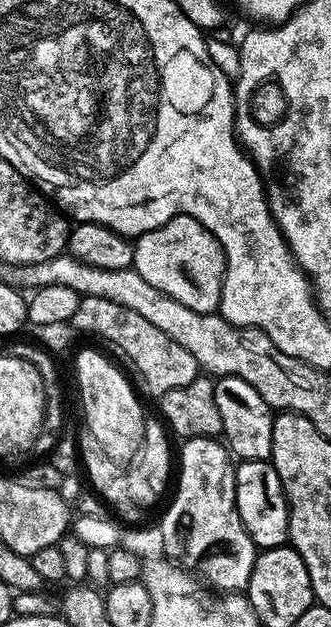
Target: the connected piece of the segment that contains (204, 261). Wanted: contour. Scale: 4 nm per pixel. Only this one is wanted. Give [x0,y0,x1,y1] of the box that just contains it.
[132,213,226,313]

